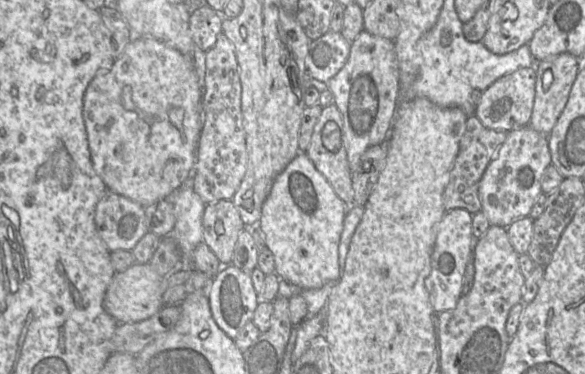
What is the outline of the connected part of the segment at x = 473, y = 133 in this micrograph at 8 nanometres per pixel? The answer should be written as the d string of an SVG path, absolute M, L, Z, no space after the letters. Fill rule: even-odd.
M475 115L467 119L466 130L460 141L459 153L443 195L446 211L465 209L471 214L481 211L480 182L489 163L497 157L501 146L507 138L507 132L486 128Z

